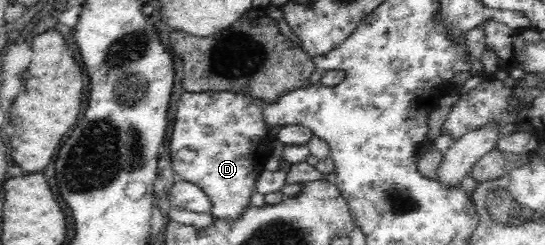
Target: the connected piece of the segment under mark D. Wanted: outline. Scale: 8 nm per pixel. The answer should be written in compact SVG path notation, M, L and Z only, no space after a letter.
M184 91L180 98L169 145L173 170L181 180L196 184L205 191L215 218L235 222L249 210L251 196L256 191L257 177L265 170L265 164L272 156L273 139L263 115L266 103L259 97L231 91Z

